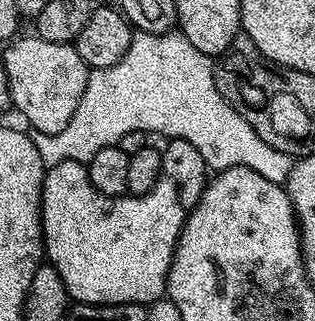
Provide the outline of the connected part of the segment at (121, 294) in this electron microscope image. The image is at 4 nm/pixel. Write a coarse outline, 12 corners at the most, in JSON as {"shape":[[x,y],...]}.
{"shape":[[183,139],[143,195],[86,164],[42,177],[49,266],[75,304],[140,303],[166,278],[208,168]]}

